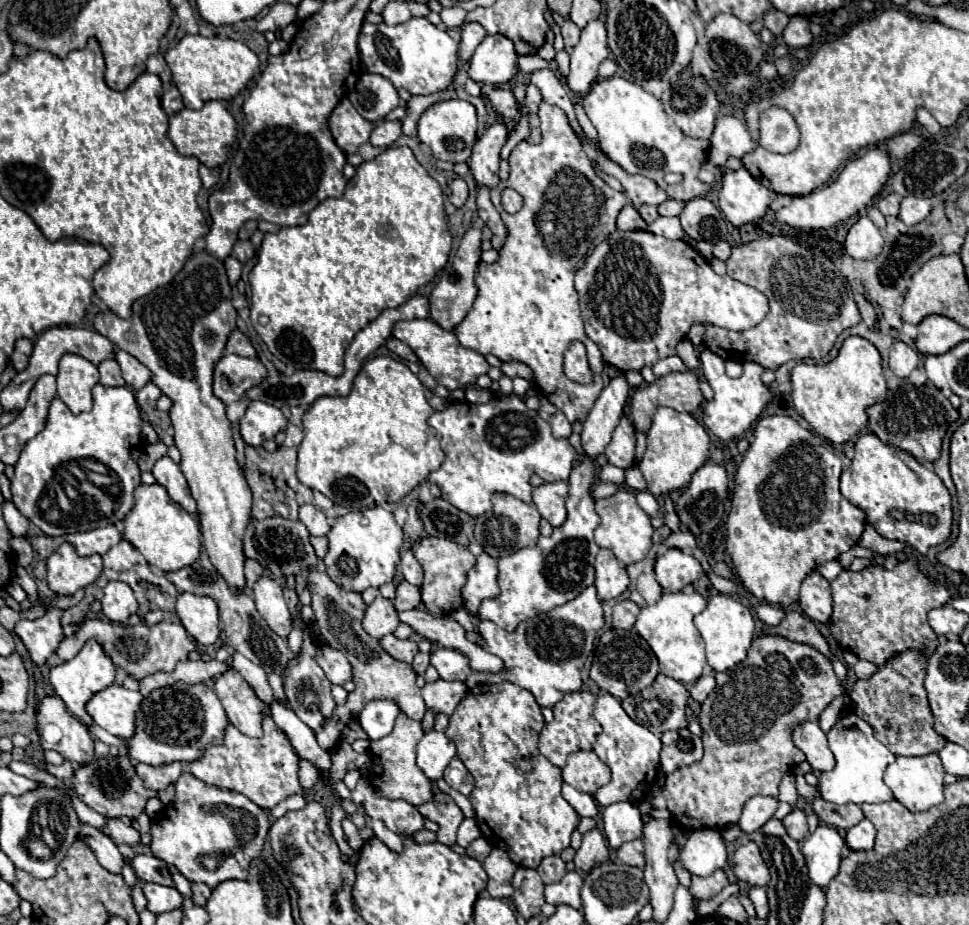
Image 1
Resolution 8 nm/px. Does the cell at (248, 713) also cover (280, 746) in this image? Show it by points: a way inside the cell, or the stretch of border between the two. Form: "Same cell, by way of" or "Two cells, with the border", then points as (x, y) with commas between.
Two cells, with the border (229, 724), (234, 725), (240, 733), (248, 737), (262, 738), (264, 719), (270, 715)

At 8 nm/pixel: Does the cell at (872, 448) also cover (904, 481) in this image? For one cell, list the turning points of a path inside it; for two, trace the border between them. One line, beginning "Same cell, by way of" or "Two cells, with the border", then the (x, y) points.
Same cell, by way of (903, 470)

